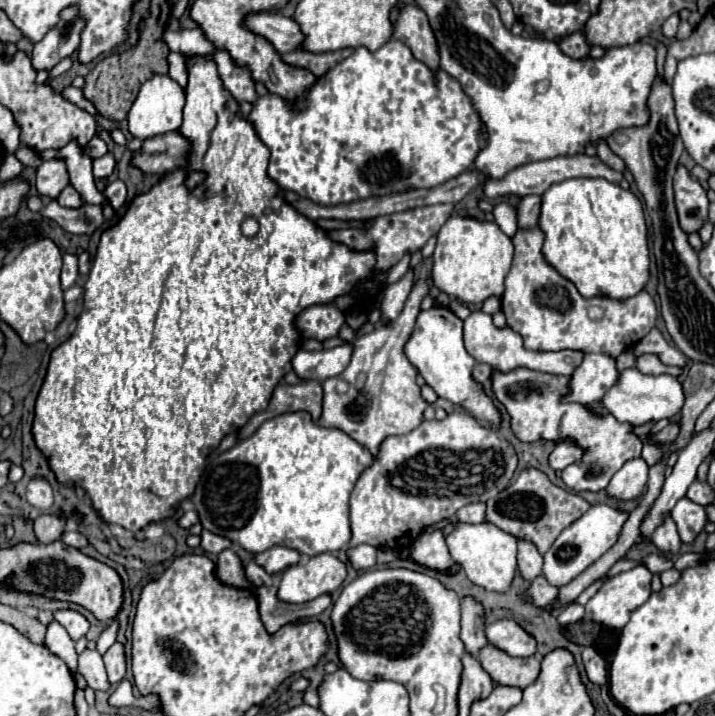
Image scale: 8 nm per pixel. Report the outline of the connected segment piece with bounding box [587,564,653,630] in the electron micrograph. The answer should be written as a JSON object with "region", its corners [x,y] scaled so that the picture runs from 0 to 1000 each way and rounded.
{"region":[[[894,788],[846,813],[821,841],[821,852],[827,852],[829,866],[869,880],[880,869],[883,855],[888,855],[910,832],[910,807],[910,796]]]}

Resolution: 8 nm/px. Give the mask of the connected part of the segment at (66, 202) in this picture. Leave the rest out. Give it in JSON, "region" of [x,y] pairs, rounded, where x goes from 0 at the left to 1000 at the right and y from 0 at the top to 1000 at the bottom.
{"region":[[[94,260],[88,268],[85,268],[85,274],[80,277],[80,282],[85,285],[85,288],[94,288],[94,291],[110,291],[116,282],[110,279],[110,271],[105,268],[105,263],[102,260]]]}

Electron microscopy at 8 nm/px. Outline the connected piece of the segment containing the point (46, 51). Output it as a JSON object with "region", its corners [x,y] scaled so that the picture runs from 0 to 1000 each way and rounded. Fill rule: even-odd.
{"region":[[[94,8],[83,20],[83,31],[49,61],[43,87],[52,98],[74,95],[91,78],[105,75],[113,59],[113,45],[119,42],[119,25],[110,17],[110,8]]]}

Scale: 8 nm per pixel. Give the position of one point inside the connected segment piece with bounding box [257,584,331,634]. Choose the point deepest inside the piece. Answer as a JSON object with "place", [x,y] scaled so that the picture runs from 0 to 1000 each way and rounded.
{"place":[383,855]}

